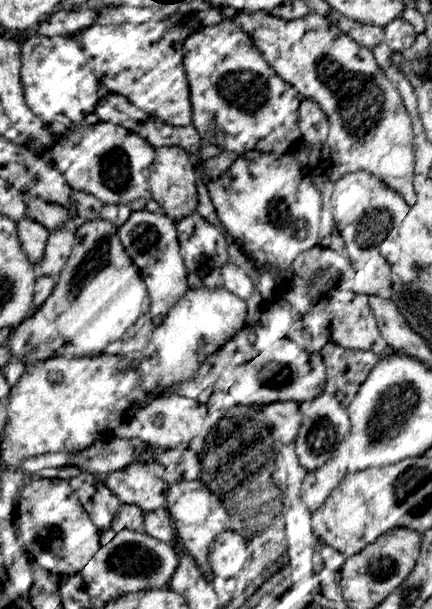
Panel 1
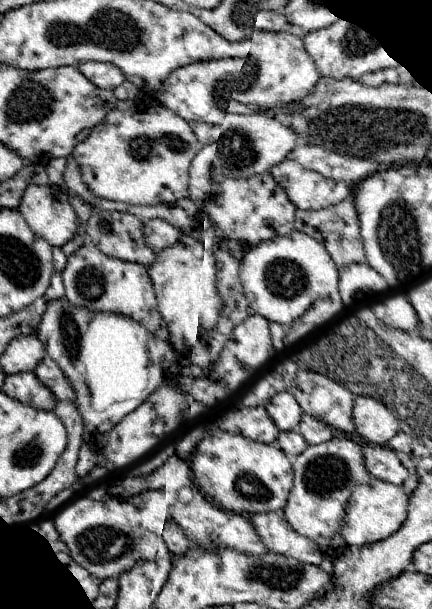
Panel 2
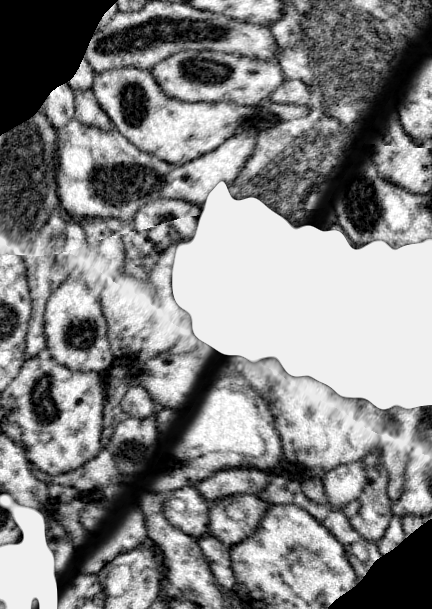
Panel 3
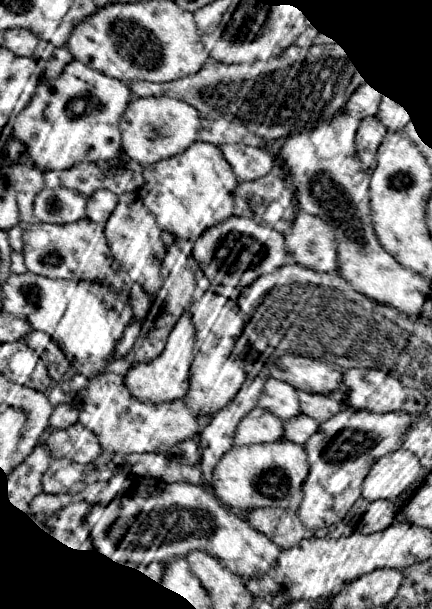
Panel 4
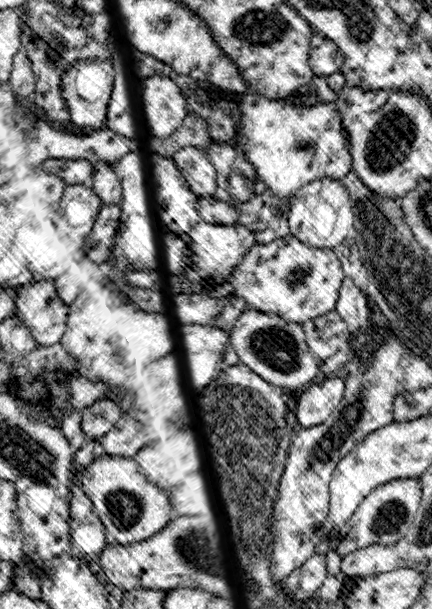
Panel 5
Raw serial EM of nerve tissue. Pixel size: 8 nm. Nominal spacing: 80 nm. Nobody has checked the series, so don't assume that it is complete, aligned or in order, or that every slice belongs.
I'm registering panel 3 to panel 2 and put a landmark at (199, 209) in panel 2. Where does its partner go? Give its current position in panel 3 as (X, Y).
(111, 360)

